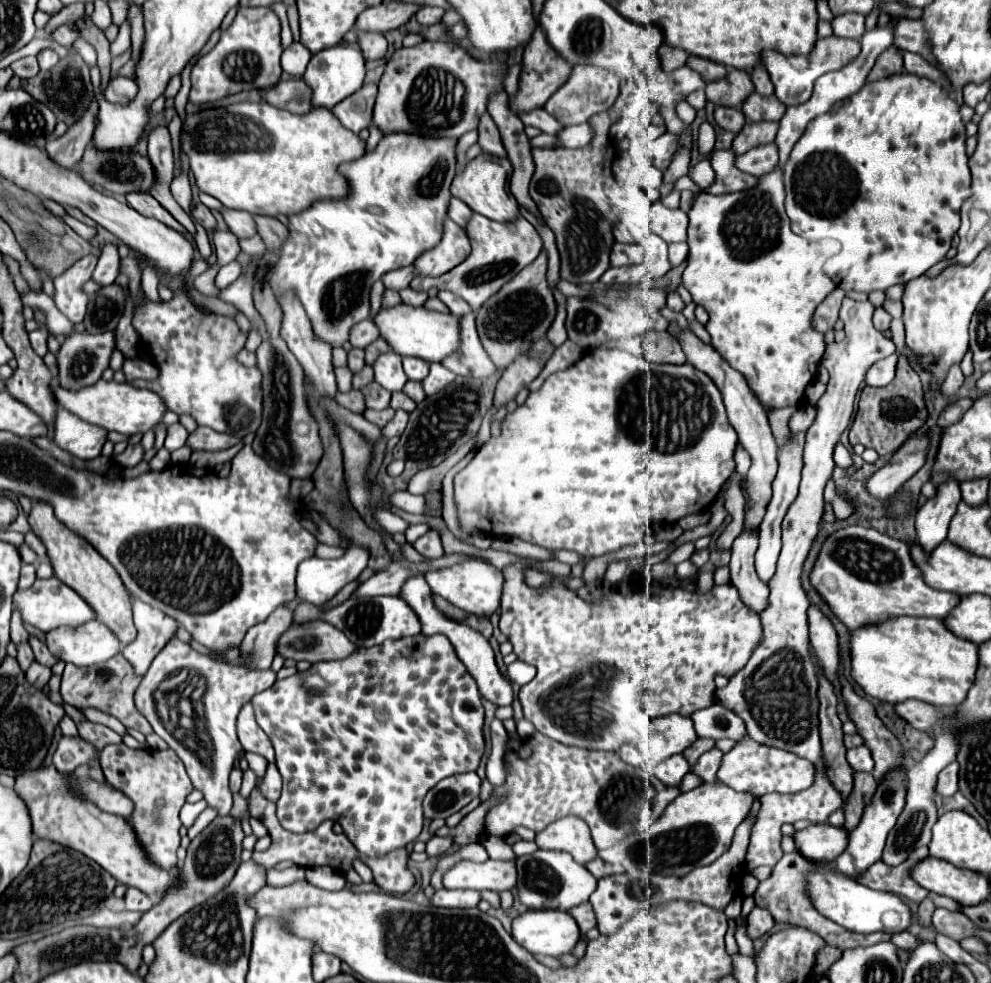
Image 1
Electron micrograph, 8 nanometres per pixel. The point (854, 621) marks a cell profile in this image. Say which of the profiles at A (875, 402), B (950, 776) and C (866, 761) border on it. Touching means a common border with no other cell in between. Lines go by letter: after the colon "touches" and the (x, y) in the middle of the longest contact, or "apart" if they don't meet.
A: apart
B: apart
C: apart

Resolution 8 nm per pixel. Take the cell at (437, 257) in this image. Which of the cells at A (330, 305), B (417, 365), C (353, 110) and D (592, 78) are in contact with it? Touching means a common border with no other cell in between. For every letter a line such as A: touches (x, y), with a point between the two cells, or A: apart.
A: touches (434, 245)
B: apart
C: apart
D: apart

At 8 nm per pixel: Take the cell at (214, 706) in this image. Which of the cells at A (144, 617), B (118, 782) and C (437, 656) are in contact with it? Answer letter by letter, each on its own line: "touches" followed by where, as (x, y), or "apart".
A: touches (156, 655)
B: touches (183, 765)
C: touches (263, 690)

